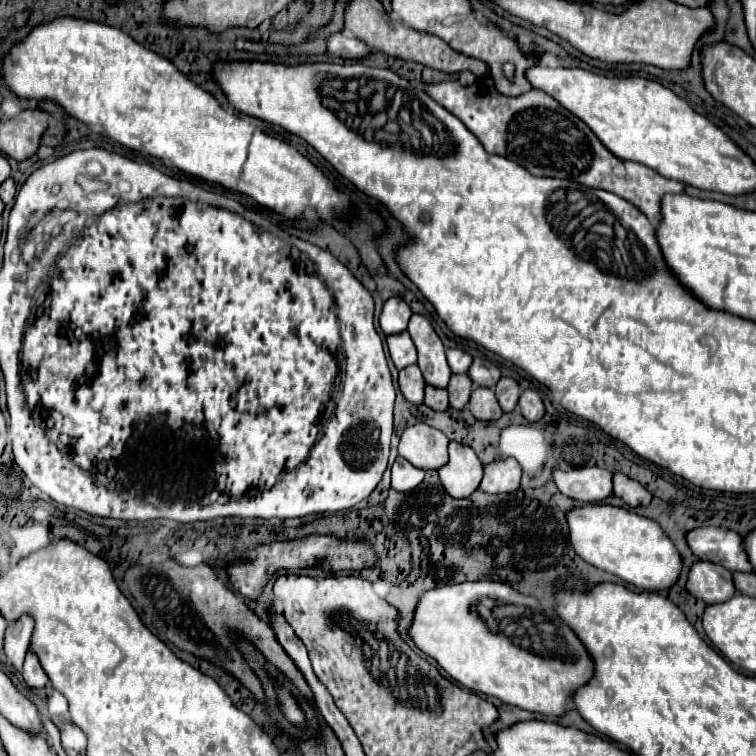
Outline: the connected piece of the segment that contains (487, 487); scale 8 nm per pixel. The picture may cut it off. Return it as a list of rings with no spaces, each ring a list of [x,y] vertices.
[[[515,459],[495,461],[483,467],[483,479],[479,489],[485,493],[509,493],[519,489],[521,465]]]

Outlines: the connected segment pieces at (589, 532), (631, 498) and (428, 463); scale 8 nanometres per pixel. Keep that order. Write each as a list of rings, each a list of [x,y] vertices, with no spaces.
[[[579,505],[565,513],[569,525],[569,541],[575,553],[597,569],[617,575],[625,583],[639,589],[667,589],[671,587],[681,571],[681,557],[661,527],[633,511],[613,505]]]
[[[613,473],[613,495],[621,497],[629,507],[649,505],[649,501],[653,499],[653,495],[645,487],[623,473]]]
[[[415,423],[407,427],[399,441],[399,455],[421,469],[439,469],[447,463],[449,439],[427,423]]]

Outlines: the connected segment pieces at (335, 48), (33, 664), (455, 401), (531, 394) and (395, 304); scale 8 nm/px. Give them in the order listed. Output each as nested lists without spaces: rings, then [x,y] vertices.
[[[339,31],[339,33],[333,33],[327,37],[327,51],[331,55],[343,57],[343,59],[361,59],[367,55],[369,49],[357,37]]]
[[[27,653],[21,675],[23,675],[23,681],[27,683],[27,687],[31,687],[31,689],[43,689],[47,685],[47,679],[49,679],[45,675],[43,667],[39,665],[39,659],[33,653]]]
[[[463,373],[463,375],[451,375],[451,381],[449,381],[449,405],[453,409],[463,409],[467,403],[469,403],[469,397],[471,397],[471,379]]]
[[[527,389],[527,391],[521,393],[521,397],[519,397],[519,409],[521,409],[521,415],[529,423],[539,421],[543,417],[543,413],[545,413],[545,407],[543,407],[541,397],[535,391],[531,391],[531,389]]]
[[[391,297],[383,305],[379,323],[385,335],[393,335],[393,333],[401,333],[407,329],[409,317],[411,317],[409,305],[401,297]]]

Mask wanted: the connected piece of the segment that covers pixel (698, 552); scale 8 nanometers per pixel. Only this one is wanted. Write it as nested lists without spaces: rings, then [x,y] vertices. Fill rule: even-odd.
[[[697,527],[685,535],[697,559],[717,563],[729,571],[751,571],[751,563],[741,547],[741,535],[721,527]]]

